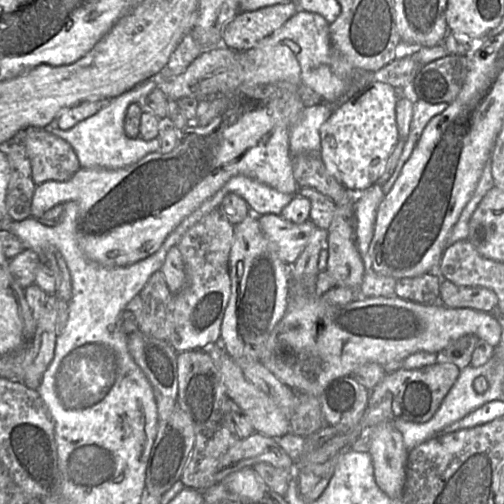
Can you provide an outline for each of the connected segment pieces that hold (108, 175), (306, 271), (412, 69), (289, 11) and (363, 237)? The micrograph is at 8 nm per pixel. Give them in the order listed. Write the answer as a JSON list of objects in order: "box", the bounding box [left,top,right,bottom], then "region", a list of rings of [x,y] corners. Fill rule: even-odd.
[{"box":[31,83,305,266],"region":[[[277,83],[254,87],[251,89],[241,89],[232,95],[223,94],[219,96],[228,96],[228,98],[230,98],[228,100],[228,105],[226,106],[226,108],[205,126],[188,125],[184,129],[179,130],[178,144],[169,153],[149,153],[138,162],[121,169],[111,170],[102,167],[80,168],[67,181],[45,181],[41,184],[38,184],[32,198],[31,217],[39,219],[46,211],[56,206],[57,204],[64,204],[70,201],[77,202],[78,216],[76,222],[76,236],[83,253],[89,259],[105,266],[127,266],[140,261],[157,251],[169,236],[169,234],[186,217],[197,210],[206,200],[211,198],[233,176],[245,175],[272,188],[275,188],[280,192],[296,195],[298,193],[299,187],[293,176],[292,154],[290,151],[290,131],[301,116],[303,110],[305,109],[305,105],[300,100],[295,89],[291,85]]]},{"box":[259,227,502,397],"region":[[[317,227],[311,235],[306,247],[304,248],[300,256],[290,267],[290,294],[287,310],[283,318],[272,330],[265,344],[264,350],[259,358],[259,361],[263,366],[265,366],[269,371],[272,372],[272,374],[276,378],[278,378],[286,386],[293,389],[296,393],[309,393],[311,395],[319,397],[332,381],[339,377],[351,375],[352,372],[361,365],[364,365],[366,363],[377,363],[379,365],[385,365],[393,361],[403,361],[408,356],[416,352],[438,353],[453,341],[467,334],[474,334],[479,338],[479,340],[484,340],[495,348],[499,345],[501,341],[502,327],[492,313],[478,311],[472,308],[449,308],[442,303],[418,303],[397,296],[371,298],[361,297],[346,305],[334,305],[327,302],[325,299],[323,299],[322,295],[318,295],[316,293],[316,279],[318,273],[320,272],[318,268],[318,258],[319,253],[323,247],[327,247],[327,230]]]},{"box":[373,54,420,104],"region":[[[413,54],[395,58],[379,71],[376,71],[373,80],[392,85],[415,104],[419,100],[415,89],[415,78],[420,67]]]},{"box":[222,1,297,50],"region":[[[296,1],[236,14],[223,30],[222,45],[246,50],[279,30],[297,11]]]},{"box":[355,183,384,258],"region":[[[376,183],[355,195],[355,242],[362,258],[366,256],[373,238],[377,209],[384,196],[383,187]]]}]

